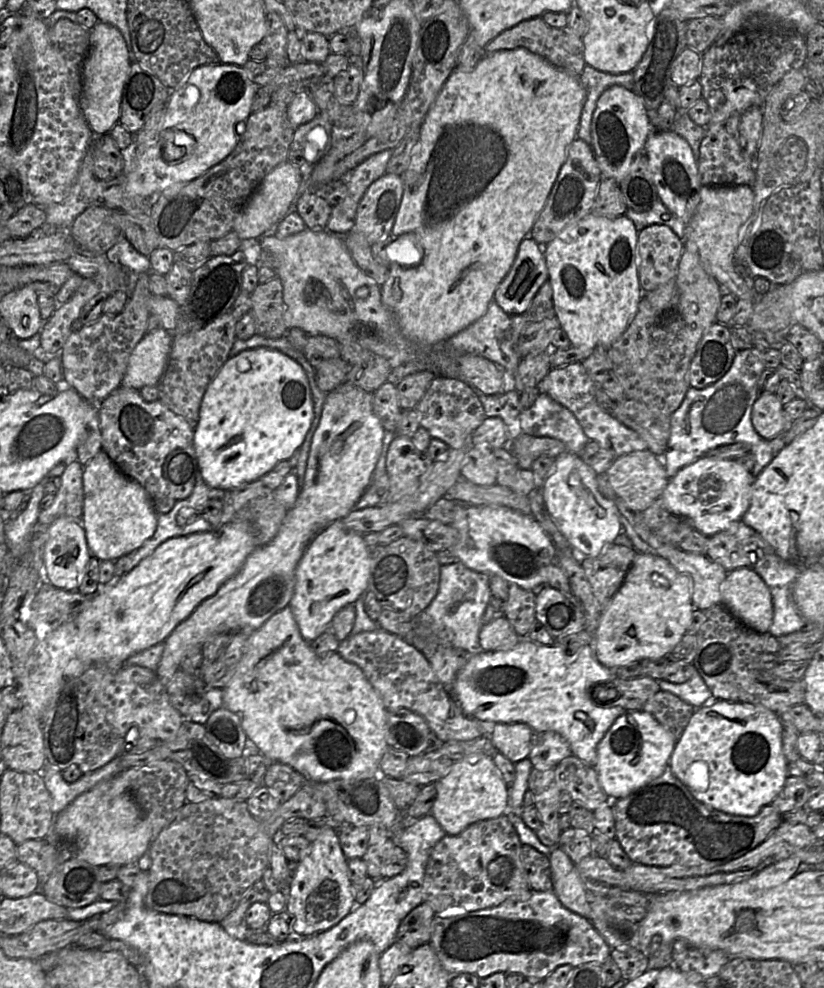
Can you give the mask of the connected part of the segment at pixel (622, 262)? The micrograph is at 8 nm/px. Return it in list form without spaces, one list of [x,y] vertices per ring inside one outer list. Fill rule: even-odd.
[[[590,213],[568,225],[548,244],[542,245],[556,317],[573,346],[581,350],[609,348],[635,318],[644,293],[639,283],[637,266],[638,233],[634,223],[625,214],[606,217]]]

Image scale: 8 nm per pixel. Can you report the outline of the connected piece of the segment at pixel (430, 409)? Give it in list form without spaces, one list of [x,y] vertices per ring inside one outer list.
[[[437,376],[431,382],[426,393],[416,405],[419,412],[420,427],[425,428],[432,438],[445,442],[450,449],[473,447],[472,433],[486,419],[482,402],[473,388],[461,380]]]

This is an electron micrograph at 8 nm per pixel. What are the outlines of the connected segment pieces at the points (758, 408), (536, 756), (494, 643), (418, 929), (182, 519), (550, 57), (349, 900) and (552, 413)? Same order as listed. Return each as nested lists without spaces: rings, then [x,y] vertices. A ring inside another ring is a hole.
[[[760,393],[753,404],[751,420],[757,433],[771,440],[783,433],[784,405],[775,393]]]
[[[534,732],[533,745],[528,756],[533,768],[537,770],[555,768],[563,759],[571,755],[569,744],[558,733]]]
[[[504,616],[484,624],[479,633],[479,642],[484,651],[508,650],[523,639]]]
[[[423,902],[411,910],[401,921],[396,941],[404,943],[411,948],[417,948],[429,943],[432,935],[432,922],[435,916],[431,906]]]
[[[197,469],[196,483],[191,495],[186,499],[177,501],[170,512],[166,514],[158,514],[157,527],[153,536],[146,540],[139,549],[128,554],[128,563],[124,568],[125,575],[132,571],[143,559],[150,556],[155,551],[155,549],[166,540],[174,537],[184,537],[194,533],[212,531],[214,528],[203,518],[203,512],[209,500],[222,500],[224,495],[224,490],[208,486],[203,480],[199,469]]]
[[[534,17],[522,21],[503,31],[485,47],[485,55],[499,50],[526,48],[530,52],[541,56],[556,68],[567,74],[579,78],[585,67],[584,45],[582,38],[569,26],[555,28],[547,25],[541,17]]]
[[[327,829],[310,842],[286,888],[286,895],[286,912],[291,917],[294,935],[311,936],[325,932],[353,910],[356,905],[354,887],[349,878],[348,860],[341,848],[337,830]]]
[[[541,393],[530,408],[523,409],[519,419],[523,433],[557,438],[579,457],[583,457],[586,444],[591,440],[575,415],[547,394]]]

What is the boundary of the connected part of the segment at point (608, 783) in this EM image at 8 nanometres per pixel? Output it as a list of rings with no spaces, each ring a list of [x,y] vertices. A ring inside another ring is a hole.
[[[632,710],[620,715],[597,746],[595,769],[603,792],[615,802],[661,776],[668,767],[676,741],[648,712]]]

